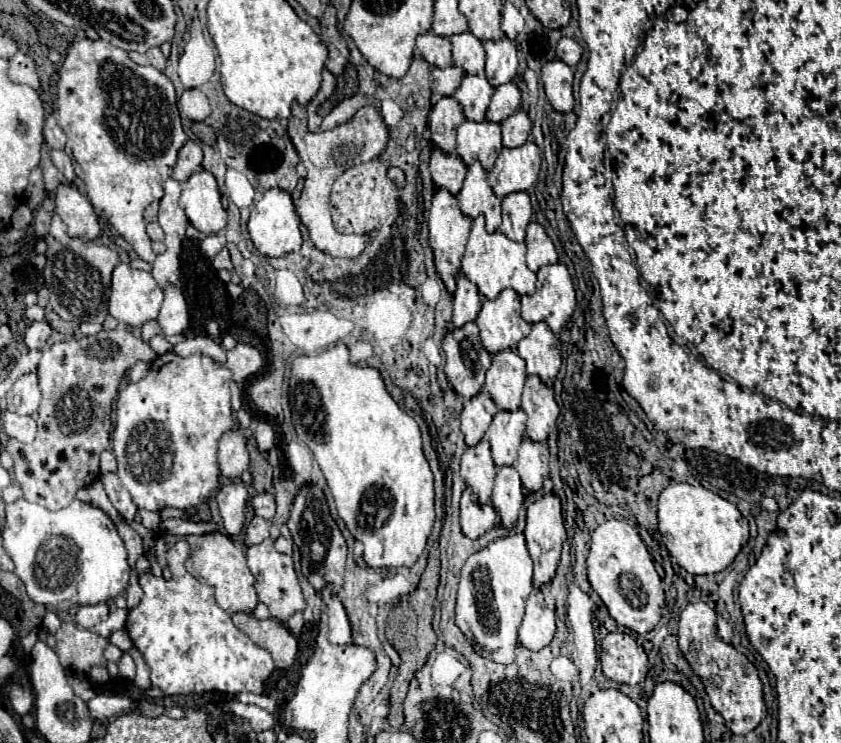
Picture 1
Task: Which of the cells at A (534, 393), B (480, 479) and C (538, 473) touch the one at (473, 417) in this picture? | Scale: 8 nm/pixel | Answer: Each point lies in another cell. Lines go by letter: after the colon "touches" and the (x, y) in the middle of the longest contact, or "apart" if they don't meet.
A: apart
B: touches (474, 445)
C: apart

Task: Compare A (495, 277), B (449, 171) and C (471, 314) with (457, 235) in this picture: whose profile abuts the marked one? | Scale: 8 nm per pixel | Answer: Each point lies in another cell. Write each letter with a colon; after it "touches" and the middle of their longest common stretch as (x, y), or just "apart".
A: touches (465, 247)
B: touches (446, 190)
C: touches (455, 284)

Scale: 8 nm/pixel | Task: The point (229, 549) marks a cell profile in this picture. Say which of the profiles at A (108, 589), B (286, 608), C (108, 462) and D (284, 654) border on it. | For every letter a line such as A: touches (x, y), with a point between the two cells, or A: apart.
A: apart
B: touches (251, 575)
C: apart
D: touches (242, 612)

